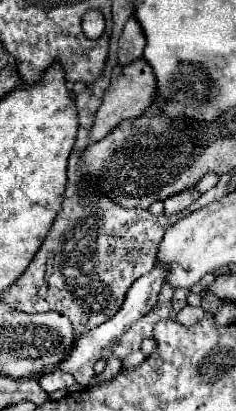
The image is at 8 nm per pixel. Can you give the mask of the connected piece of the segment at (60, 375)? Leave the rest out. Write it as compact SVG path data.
M53 371L53 373L47 373L39 379L39 385L47 391L47 393L53 393L57 389L69 389L73 385L73 375L69 375L67 371Z

